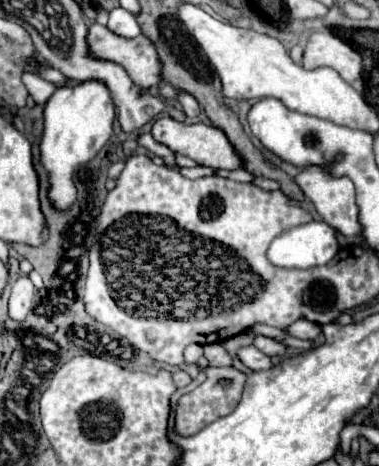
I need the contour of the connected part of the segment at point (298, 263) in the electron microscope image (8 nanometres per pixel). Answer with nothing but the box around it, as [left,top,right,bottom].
[267,221,339,269]

